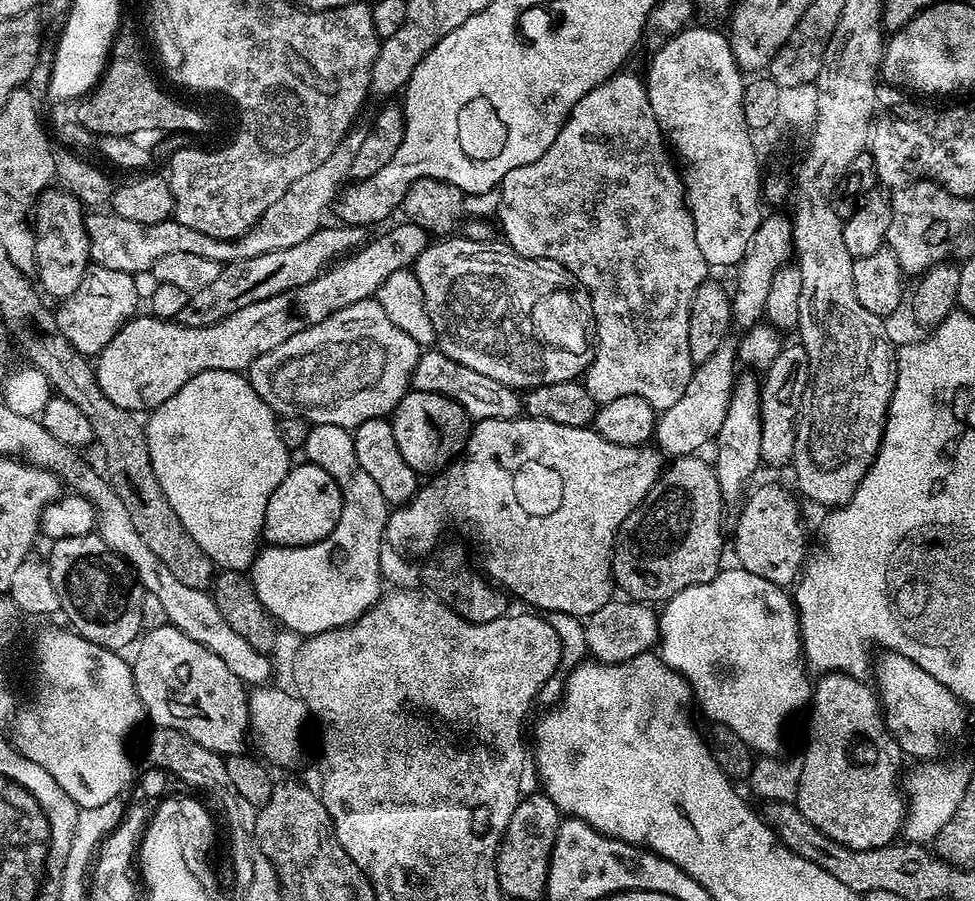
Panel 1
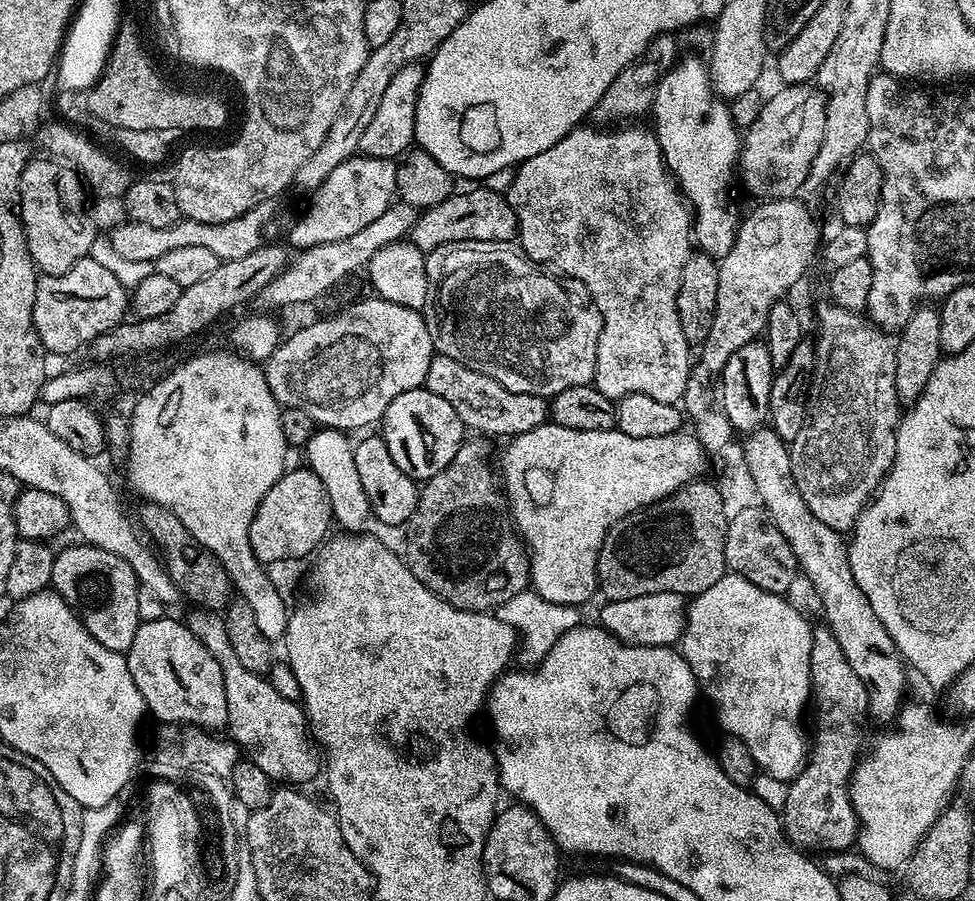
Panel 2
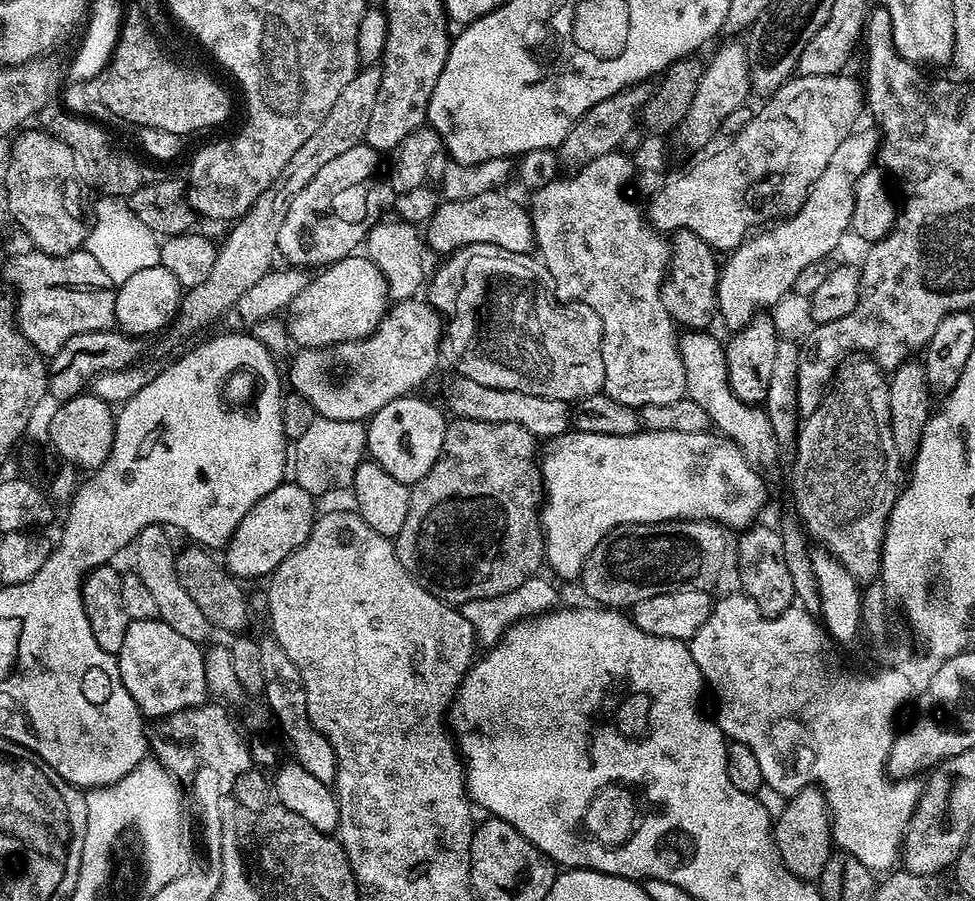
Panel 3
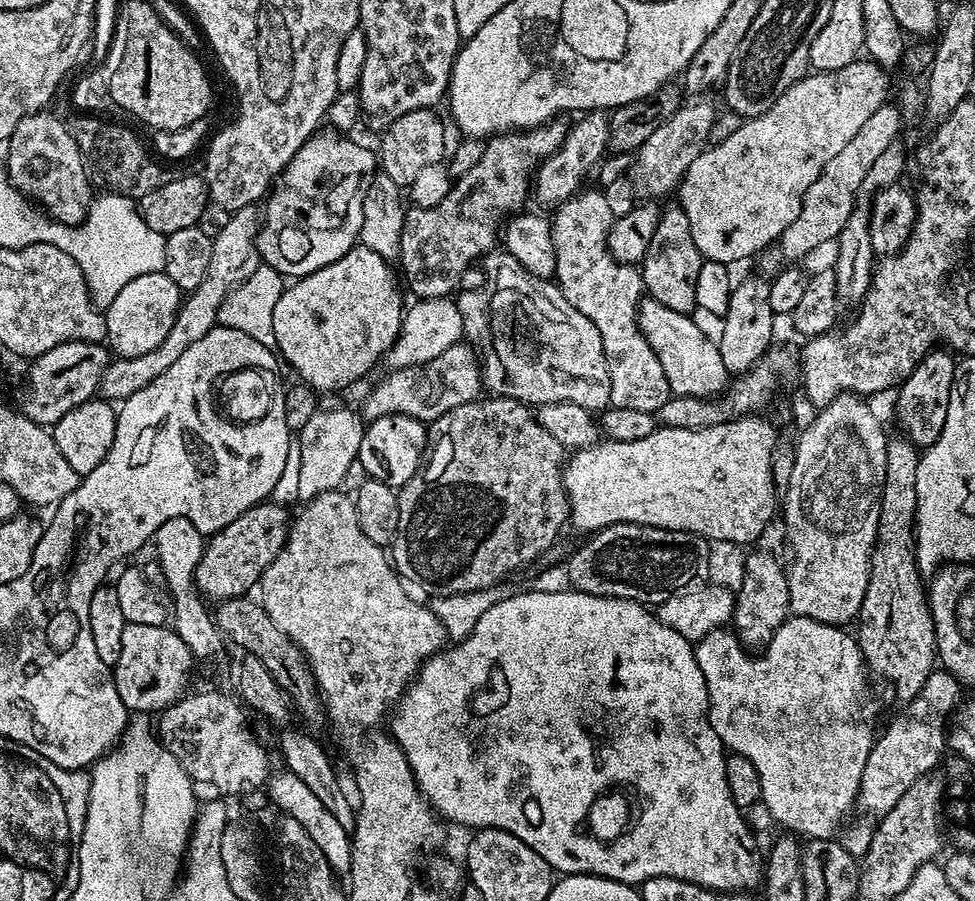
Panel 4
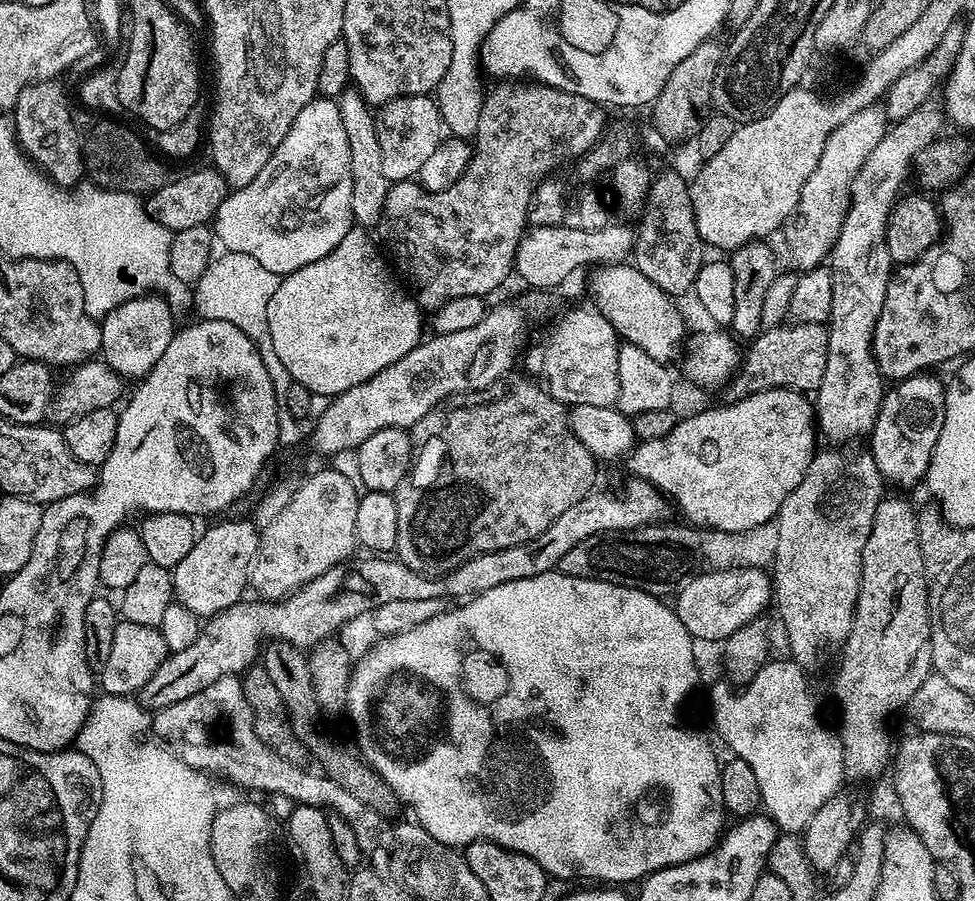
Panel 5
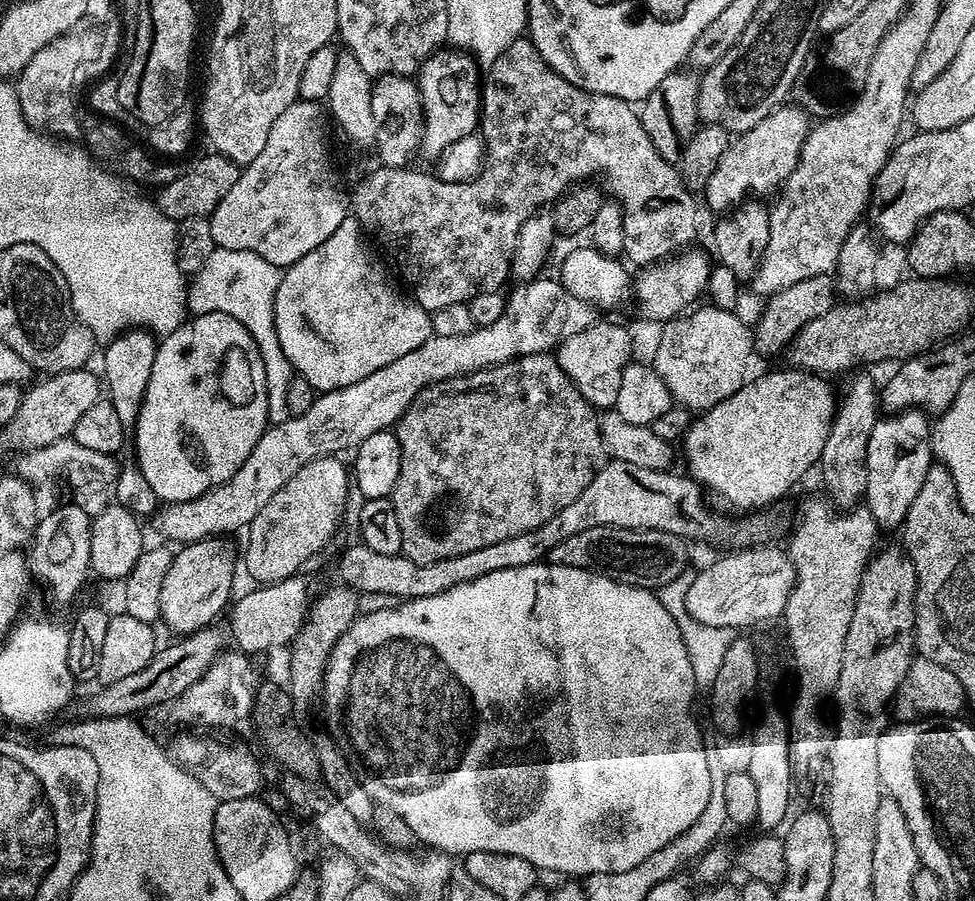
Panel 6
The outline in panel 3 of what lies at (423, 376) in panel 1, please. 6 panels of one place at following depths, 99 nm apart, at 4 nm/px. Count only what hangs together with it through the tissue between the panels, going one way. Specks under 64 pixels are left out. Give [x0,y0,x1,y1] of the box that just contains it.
[444,375,569,438]

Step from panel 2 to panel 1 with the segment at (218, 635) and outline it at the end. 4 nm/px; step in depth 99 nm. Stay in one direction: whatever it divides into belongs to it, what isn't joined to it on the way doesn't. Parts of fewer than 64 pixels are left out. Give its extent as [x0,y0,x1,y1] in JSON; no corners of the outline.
[248,686,310,768]

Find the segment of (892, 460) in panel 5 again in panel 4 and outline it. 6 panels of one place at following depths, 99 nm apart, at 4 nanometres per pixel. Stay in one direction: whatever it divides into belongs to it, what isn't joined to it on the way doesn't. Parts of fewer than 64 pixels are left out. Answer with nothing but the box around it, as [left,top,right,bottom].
[896,350,958,446]

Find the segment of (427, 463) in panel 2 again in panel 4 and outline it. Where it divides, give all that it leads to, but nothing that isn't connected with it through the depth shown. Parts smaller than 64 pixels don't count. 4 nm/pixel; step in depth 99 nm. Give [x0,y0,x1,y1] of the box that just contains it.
[358,414,429,490]

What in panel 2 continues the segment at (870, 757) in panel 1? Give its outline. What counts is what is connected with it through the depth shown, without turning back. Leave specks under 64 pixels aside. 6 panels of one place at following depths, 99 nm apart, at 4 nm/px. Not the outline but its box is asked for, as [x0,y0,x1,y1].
[782,622,869,854]

